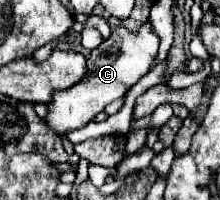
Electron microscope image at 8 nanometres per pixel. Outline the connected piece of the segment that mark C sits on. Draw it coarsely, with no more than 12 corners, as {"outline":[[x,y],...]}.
{"outline":[[117,28],[91,50],[87,78],[55,92],[43,122],[83,128],[149,72],[159,38]]}

